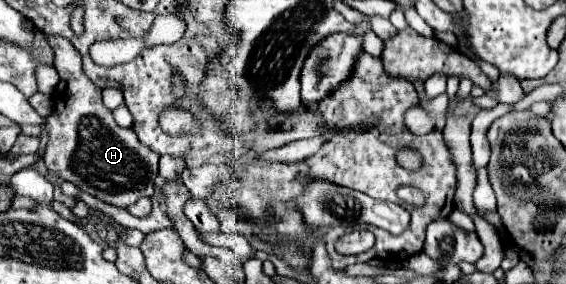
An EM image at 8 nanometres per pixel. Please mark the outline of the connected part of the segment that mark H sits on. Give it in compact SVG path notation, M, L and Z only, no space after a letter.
M47 35L47 39L55 51L55 69L61 77L53 93L53 113L45 125L49 133L49 145L43 155L47 169L73 183L81 193L123 209L139 197L151 197L155 193L155 177L159 175L159 155L141 145L131 129L115 123L111 111L101 101L101 89L83 73L79 51L63 37Z

